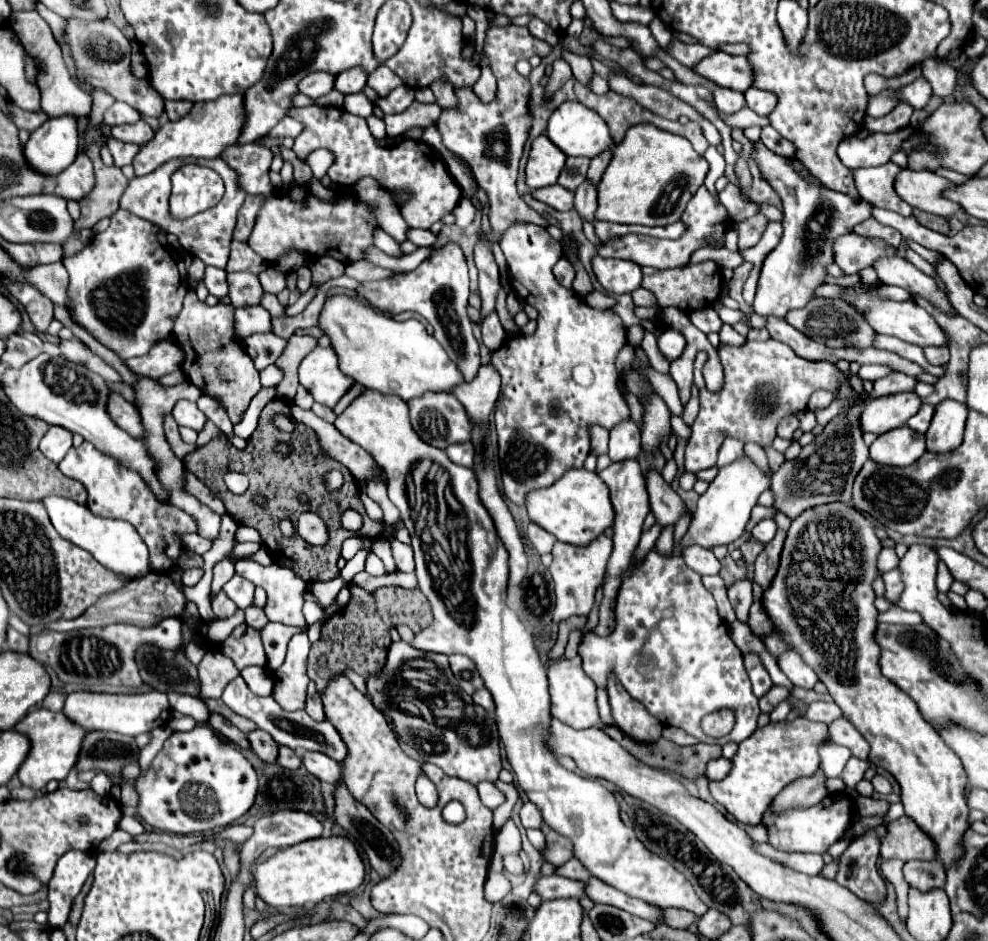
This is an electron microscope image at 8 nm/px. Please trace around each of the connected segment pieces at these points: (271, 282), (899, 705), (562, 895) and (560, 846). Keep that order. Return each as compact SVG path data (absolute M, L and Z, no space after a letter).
M275 269L261 271L259 273L259 281L263 285L263 291L273 293L273 295L277 295L277 293L281 293L285 289L285 275L279 273L279 271L275 271Z
M829 503L805 509L805 513L793 519L787 531L777 575L761 599L765 613L773 621L773 631L761 637L761 641L775 659L793 649L811 669L817 671L819 681L825 683L829 695L841 707L843 717L847 717L869 741L869 761L887 769L899 781L905 815L909 815L925 833L933 837L939 849L939 859L947 867L961 855L959 843L969 827L969 807L963 795L967 773L961 759L945 745L931 723L921 717L917 703L913 703L907 693L901 693L901 689L897 689L897 685L893 685L893 681L889 681L877 665L877 653L881 653L881 649L877 649L877 641L873 641L873 629L877 629L879 613L875 609L875 591L871 583L877 577L877 555L881 549L875 525L853 505Z
M551 875L551 877L541 877L535 885L535 891L543 899L569 899L569 897L579 899L585 895L585 883Z
M543 825L541 831L545 833L545 839L547 839L545 861L549 861L549 863L553 863L557 867L567 863L573 857L573 845L569 845L569 841L565 841L565 837L553 833L553 829L549 829L547 825Z

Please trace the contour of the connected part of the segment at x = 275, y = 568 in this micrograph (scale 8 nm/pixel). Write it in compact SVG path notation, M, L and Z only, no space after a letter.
M237 561L235 563L235 573L249 579L253 585L257 587L263 587L267 593L267 602L263 608L265 615L269 622L283 623L283 625L293 625L293 627L301 627L301 629L307 629L307 621L303 617L303 595L305 595L305 589L307 589L307 583L297 577L291 569L283 567L281 565L269 565L269 567L263 567L255 561Z

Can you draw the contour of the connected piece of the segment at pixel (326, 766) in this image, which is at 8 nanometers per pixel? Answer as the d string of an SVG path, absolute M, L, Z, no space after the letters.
M303 753L303 765L305 769L315 775L321 781L327 783L339 783L343 767L339 761L333 761L331 757L325 757L323 753Z

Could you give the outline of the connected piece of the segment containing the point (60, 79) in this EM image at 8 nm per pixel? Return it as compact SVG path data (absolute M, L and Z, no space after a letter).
M19 11L11 13L9 17L11 29L17 33L21 45L27 53L37 57L37 63L41 63L43 73L39 75L39 91L41 91L41 107L49 117L61 117L61 115L75 115L75 117L89 117L91 111L91 95L81 91L71 77L67 75L67 67L61 57L61 49L47 25L47 21L37 11Z

